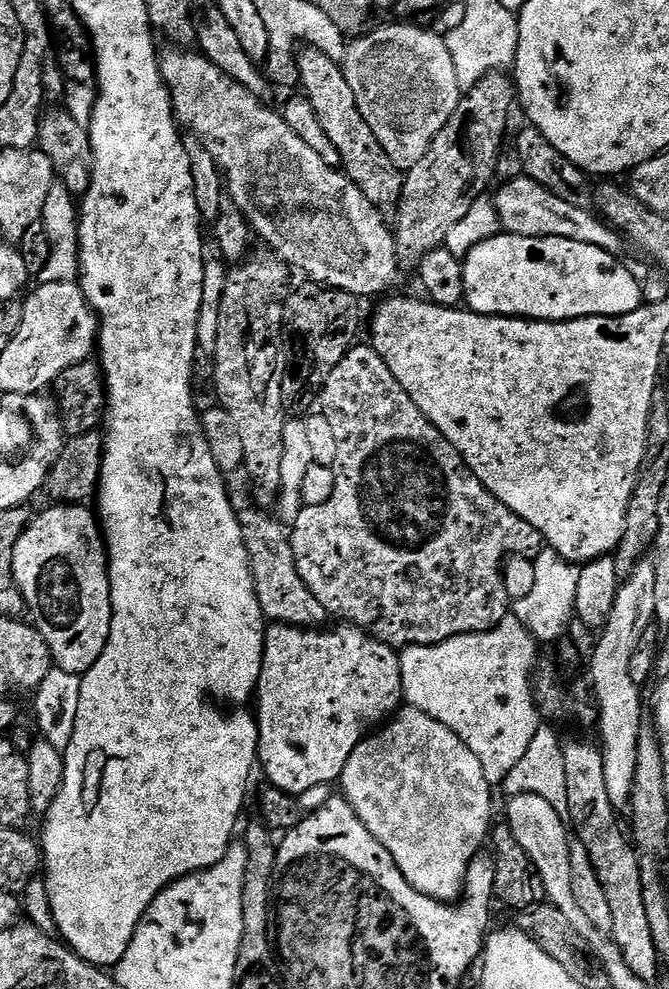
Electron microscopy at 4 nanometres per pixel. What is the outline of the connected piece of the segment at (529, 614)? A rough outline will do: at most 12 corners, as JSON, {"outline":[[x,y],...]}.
{"outline":[[550,547],[532,560],[534,587],[514,601],[533,640],[565,639],[580,568]]}

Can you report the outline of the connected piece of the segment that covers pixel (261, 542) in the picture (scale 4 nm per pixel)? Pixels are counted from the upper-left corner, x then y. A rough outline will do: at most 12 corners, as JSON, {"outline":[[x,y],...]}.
{"outline":[[271,511],[239,518],[258,606],[277,624],[323,629],[326,606],[298,574]]}

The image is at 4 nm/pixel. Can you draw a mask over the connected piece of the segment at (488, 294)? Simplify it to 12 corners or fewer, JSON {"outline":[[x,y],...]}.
{"outline":[[501,234],[463,257],[479,316],[638,310],[611,252]]}

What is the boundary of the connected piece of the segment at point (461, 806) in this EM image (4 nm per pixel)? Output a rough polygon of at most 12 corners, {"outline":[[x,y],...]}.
{"outline":[[401,707],[338,788],[410,886],[461,899],[494,788]]}

